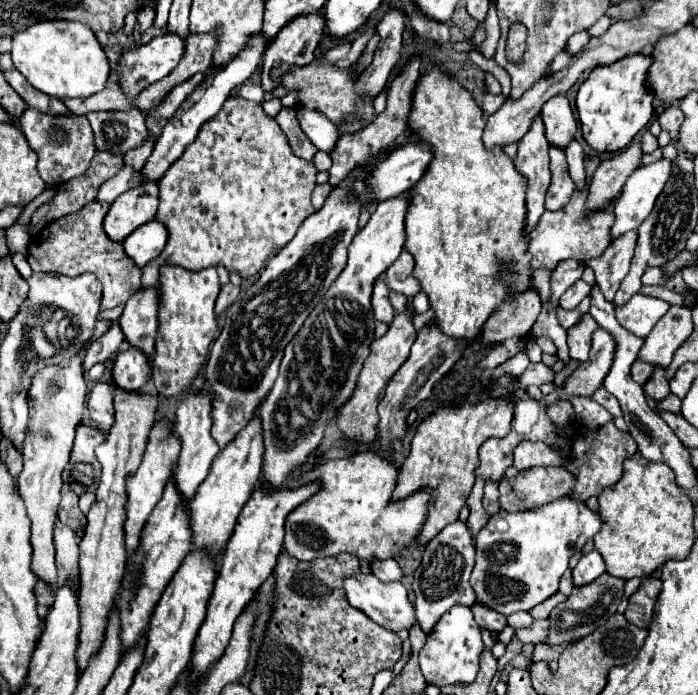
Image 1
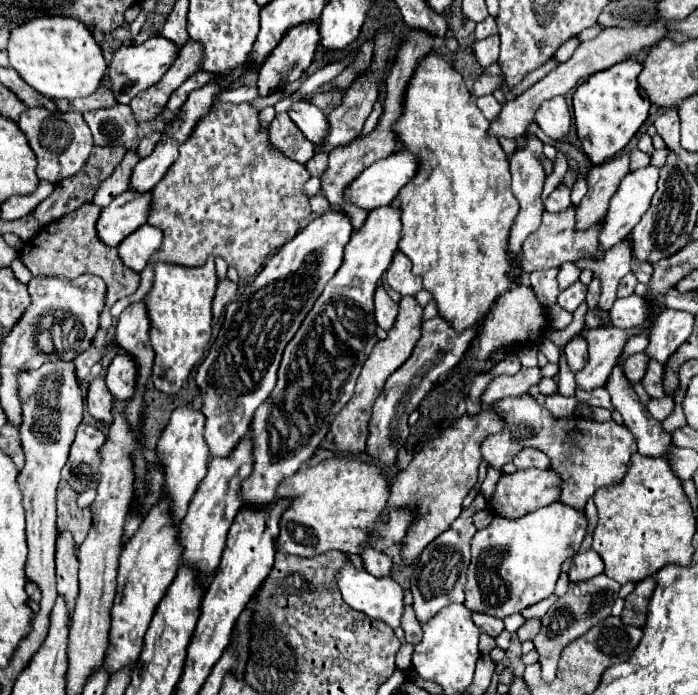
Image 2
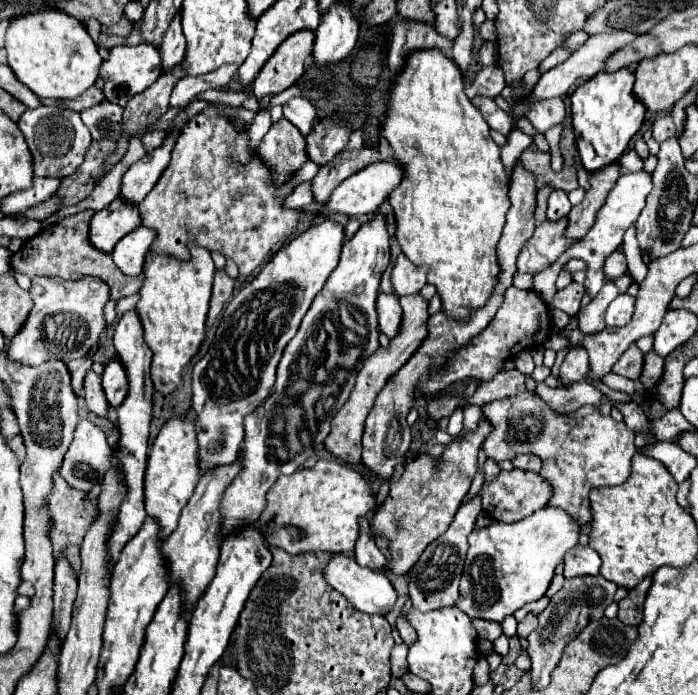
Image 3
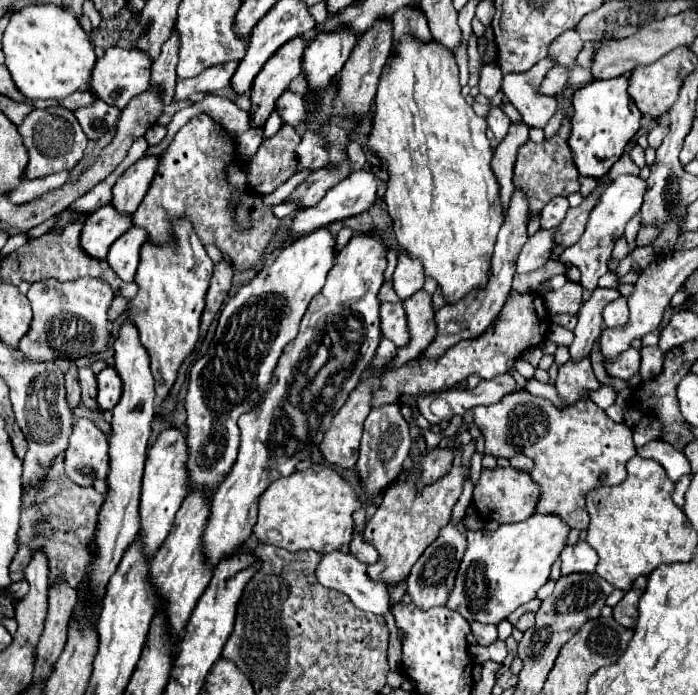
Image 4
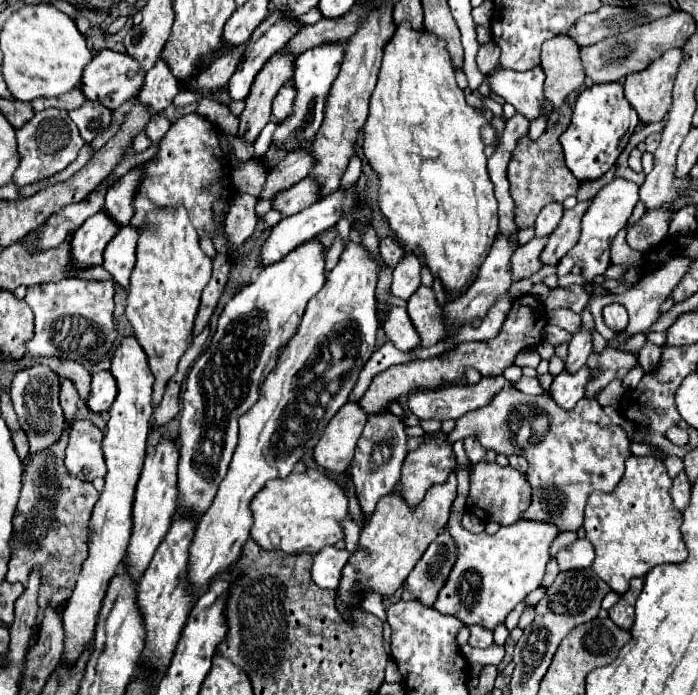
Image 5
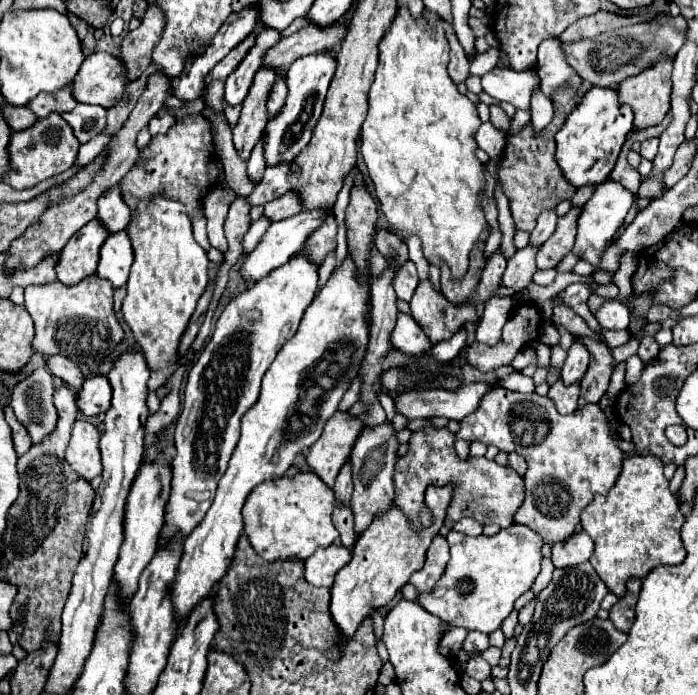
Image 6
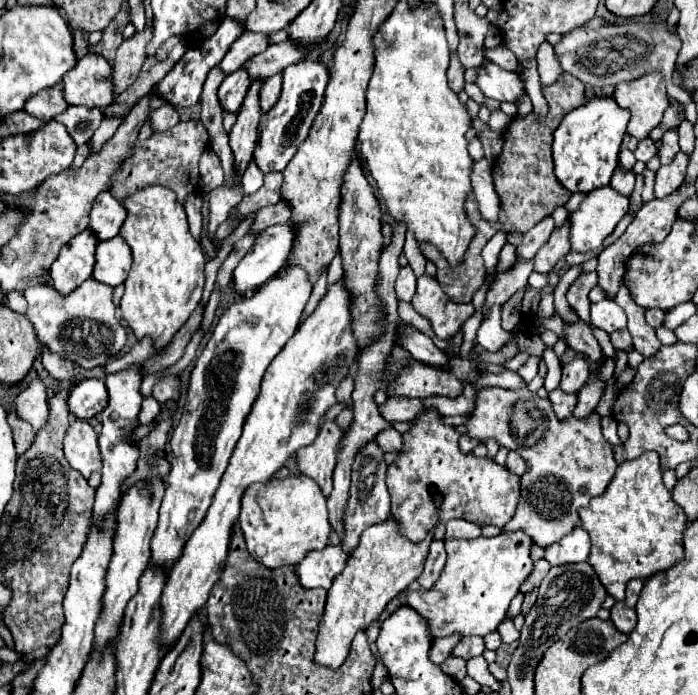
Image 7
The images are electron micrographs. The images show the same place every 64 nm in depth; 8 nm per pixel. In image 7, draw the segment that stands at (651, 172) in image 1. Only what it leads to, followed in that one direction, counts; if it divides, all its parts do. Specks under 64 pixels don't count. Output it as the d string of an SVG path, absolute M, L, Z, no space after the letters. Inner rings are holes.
M610 186L590 192L580 208L570 214L570 246L576 252L590 252L602 246L614 226L628 212L628 198L620 196Z

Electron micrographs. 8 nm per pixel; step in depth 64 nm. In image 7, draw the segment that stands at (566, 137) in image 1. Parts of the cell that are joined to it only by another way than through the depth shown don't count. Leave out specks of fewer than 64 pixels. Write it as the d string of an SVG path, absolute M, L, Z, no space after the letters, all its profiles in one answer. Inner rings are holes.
M492 62L478 68L474 84L486 98L494 98L498 102L516 102L524 92L524 80L520 74L508 72Z

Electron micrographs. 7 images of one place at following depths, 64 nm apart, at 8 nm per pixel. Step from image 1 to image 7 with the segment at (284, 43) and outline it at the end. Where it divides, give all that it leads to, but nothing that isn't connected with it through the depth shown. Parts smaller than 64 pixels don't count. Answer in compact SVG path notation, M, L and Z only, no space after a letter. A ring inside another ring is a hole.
M256 80L248 88L248 94L242 102L236 124L228 134L230 136L230 148L232 148L232 154L236 160L236 172L240 172L240 176L244 174L246 166L252 160L252 152L254 152L256 140L258 140L258 122L262 116L262 110L258 104L260 86L262 86L262 80Z

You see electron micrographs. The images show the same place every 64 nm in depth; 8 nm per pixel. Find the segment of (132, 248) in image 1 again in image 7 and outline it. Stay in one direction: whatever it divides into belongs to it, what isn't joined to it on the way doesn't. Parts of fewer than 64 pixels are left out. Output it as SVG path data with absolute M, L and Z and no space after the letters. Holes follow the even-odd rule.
M114 236L112 240L98 244L92 278L100 284L118 286L126 280L130 264L132 264L132 256L128 244L120 236Z

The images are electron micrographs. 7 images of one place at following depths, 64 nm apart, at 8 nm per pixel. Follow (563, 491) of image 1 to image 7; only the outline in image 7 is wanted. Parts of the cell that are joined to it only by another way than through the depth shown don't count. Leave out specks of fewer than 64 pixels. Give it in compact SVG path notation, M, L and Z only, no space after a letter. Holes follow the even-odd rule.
M432 408L420 412L420 416L412 420L410 430L402 434L402 448L396 460L388 466L386 484L392 502L392 518L398 520L400 536L404 534L410 542L422 542L428 532L434 534L434 540L444 540L444 524L452 518L464 518L478 526L494 524L502 528L516 512L520 500L520 478L494 460L478 458L472 452L464 454L458 446L458 436L458 430L454 426L444 426L442 416ZM432 490L442 496L442 504L436 504L432 500Z

